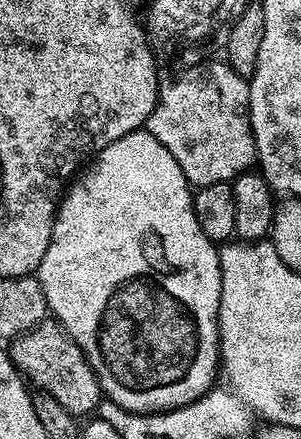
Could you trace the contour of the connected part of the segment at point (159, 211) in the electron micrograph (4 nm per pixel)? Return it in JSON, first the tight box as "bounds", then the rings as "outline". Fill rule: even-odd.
{"bounds":[35,128,221,414],"outline":[[[144,128],[136,130],[107,144],[107,148],[100,150],[64,191],[57,208],[57,216],[53,219],[51,244],[47,244],[47,252],[43,252],[43,260],[35,275],[37,283],[43,288],[48,313],[85,353],[86,360],[97,373],[102,395],[119,404],[119,408],[127,408],[136,414],[160,414],[162,410],[174,410],[179,406],[186,406],[213,389],[219,378],[217,333],[217,313],[221,299],[219,250],[203,232],[203,228],[199,228],[199,220],[195,220],[193,195],[194,191],[183,176],[183,168],[179,168],[175,156],[171,156],[171,152],[167,152],[167,148],[163,148],[163,144],[159,144],[159,140],[155,140],[155,136],[148,130]]]}

